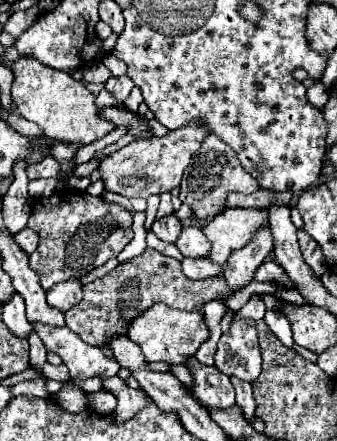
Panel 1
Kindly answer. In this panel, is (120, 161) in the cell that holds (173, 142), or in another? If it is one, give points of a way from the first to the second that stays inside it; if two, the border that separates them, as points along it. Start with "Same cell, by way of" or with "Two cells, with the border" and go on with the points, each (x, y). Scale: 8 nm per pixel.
Same cell, by way of (119, 158)

